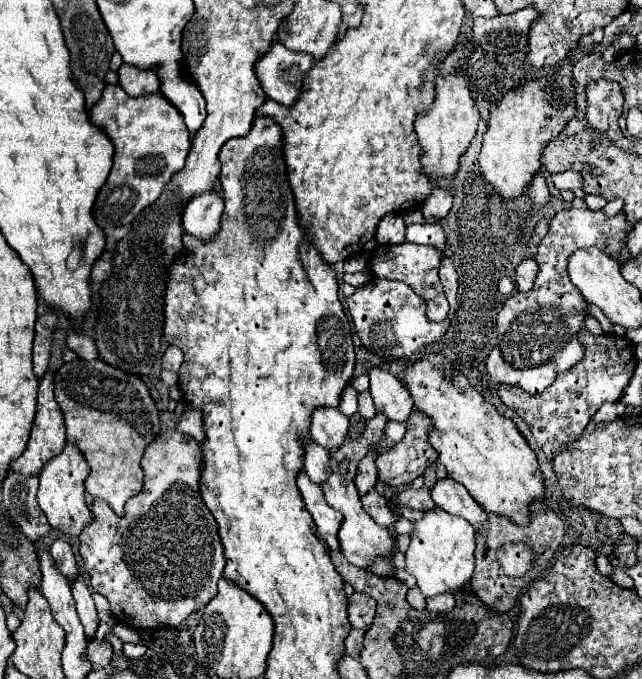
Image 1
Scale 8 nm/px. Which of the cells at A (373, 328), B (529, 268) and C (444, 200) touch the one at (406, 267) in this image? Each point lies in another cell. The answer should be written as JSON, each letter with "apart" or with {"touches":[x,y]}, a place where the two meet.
{"A":{"touches":[420,294]},"B":"apart","C":"apart"}

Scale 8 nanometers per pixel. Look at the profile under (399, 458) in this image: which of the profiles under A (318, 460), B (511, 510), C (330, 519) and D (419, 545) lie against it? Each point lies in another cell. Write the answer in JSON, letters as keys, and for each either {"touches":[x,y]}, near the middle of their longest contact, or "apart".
{"A":"apart","B":{"touches":[430,432]},"C":"apart","D":"apart"}

